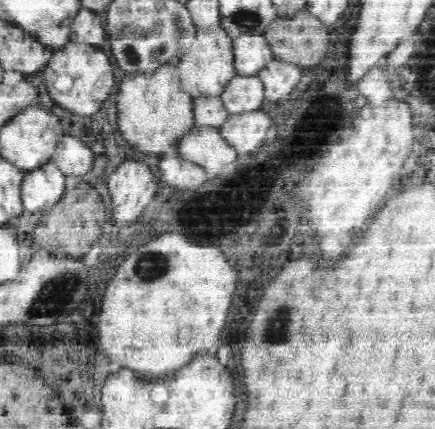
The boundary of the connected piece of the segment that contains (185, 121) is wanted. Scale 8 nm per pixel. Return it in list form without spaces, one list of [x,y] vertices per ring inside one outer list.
[[[166,65],[151,76],[127,76],[121,82],[115,109],[119,133],[129,147],[160,159],[178,155],[179,144],[196,128],[193,97],[181,91],[179,79],[177,68]]]

